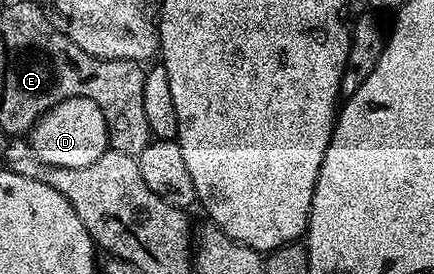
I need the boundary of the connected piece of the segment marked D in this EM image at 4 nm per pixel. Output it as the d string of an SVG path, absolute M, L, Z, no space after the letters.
M69 98L52 105L39 117L29 133L29 139L30 151L39 163L63 169L89 166L108 151L110 145L101 108L89 98Z

